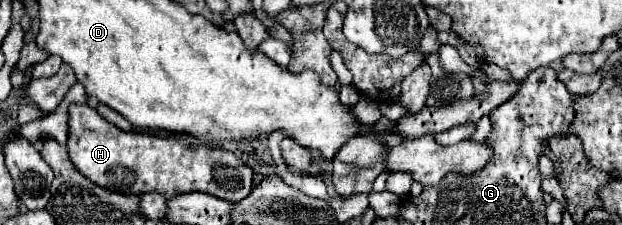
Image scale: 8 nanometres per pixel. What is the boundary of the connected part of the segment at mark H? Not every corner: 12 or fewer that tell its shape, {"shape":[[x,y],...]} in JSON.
{"shape":[[68,108],[68,154],[122,194],[208,192],[240,202],[252,170],[232,152],[124,132]]}

